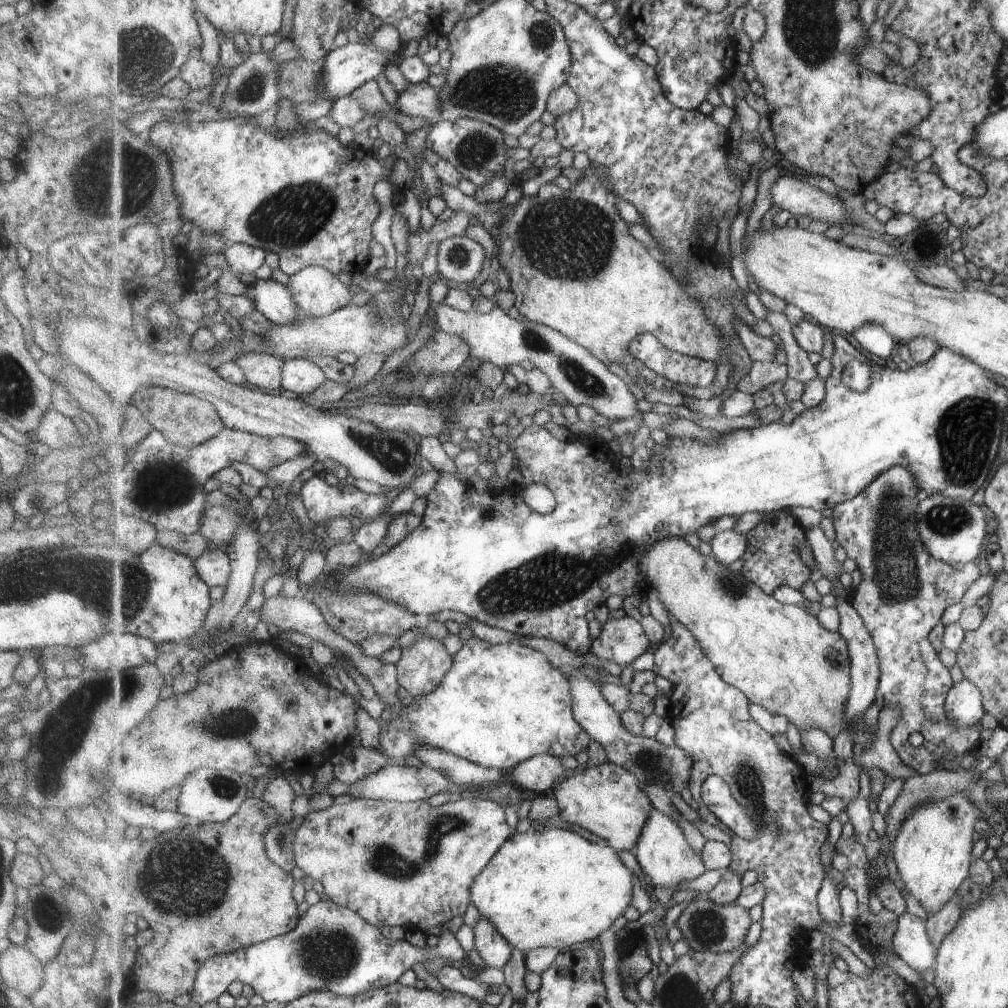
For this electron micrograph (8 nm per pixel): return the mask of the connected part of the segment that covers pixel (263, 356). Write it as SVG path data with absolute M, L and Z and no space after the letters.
M241 351L236 353L233 362L243 368L249 387L276 393L282 390L281 372L285 368L286 360L267 353Z

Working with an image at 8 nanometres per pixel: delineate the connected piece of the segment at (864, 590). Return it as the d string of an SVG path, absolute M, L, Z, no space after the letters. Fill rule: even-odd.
M895 465L885 474L881 474L861 494L847 502L837 504L833 510L833 518L828 525L831 527L831 532L837 536L837 542L845 549L847 557L855 562L856 569L861 572L862 579L854 591L852 605L863 618L865 626L878 648L880 682L876 703L880 708L897 706L900 710L898 723L890 733L890 744L907 768L913 770L914 773L927 774L936 768L949 770L945 766L945 762L949 762L949 760L955 760L960 764L961 756L965 752L976 751L982 741L982 726L957 728L947 718L947 695L955 683L951 678L951 670L939 660L939 654L929 640L929 634L933 627L941 622L943 612L949 606L957 604L965 596L965 590L969 590L971 584L979 580L981 568L977 565L977 561L971 561L958 571L948 562L937 560L929 554L925 543L921 540L921 534L917 532L917 524L915 524L917 508L922 499L921 488L917 484L917 479L913 478L911 470L907 470L905 466ZM913 734L921 734L924 737L921 745L913 746L911 744L909 738Z

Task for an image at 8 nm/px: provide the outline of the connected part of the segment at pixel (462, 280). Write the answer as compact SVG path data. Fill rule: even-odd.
M465 234L445 238L438 244L438 271L447 279L467 287L481 276L485 258L485 248Z

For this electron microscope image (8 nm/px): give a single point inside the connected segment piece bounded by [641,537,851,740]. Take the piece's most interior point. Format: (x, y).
(780, 655)

